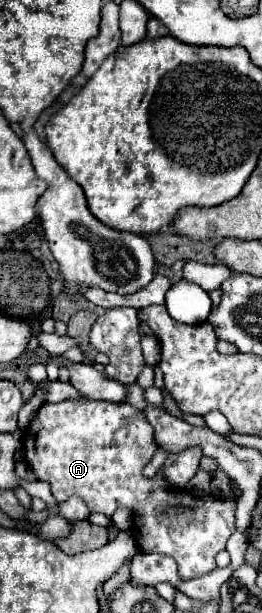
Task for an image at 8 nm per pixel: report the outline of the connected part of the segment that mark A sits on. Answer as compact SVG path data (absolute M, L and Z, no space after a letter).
M65 400L65 402L57 402L57 404L45 402L45 404L41 406L41 410L37 412L35 420L31 422L31 426L27 428L25 436L23 436L23 450L25 450L25 460L27 460L27 464L31 464L33 472L37 474L37 478L51 484L51 492L53 492L53 496L55 496L57 502L63 502L63 500L67 500L69 496L79 496L79 498L87 504L89 510L93 510L93 512L103 512L107 518L111 518L117 508L127 508L127 510L131 510L131 512L133 512L133 532L131 532L131 536L135 538L139 550L145 552L145 554L149 552L149 554L163 554L163 556L173 558L173 560L177 562L179 576L181 576L183 582L193 580L193 578L199 578L199 576L211 572L211 570L215 568L215 556L217 556L217 552L225 550L225 544L227 544L229 536L237 530L237 526L235 526L237 496L235 496L235 494L229 494L227 498L217 498L217 496L213 496L213 494L199 498L199 496L193 496L193 494L187 492L187 490L181 490L181 492L179 492L179 490L173 490L171 484L169 484L169 480L165 480L165 476L161 474L161 470L159 470L153 478L143 476L145 464L149 464L149 460L153 458L153 454L155 454L155 450L157 450L157 442L155 442L153 426L145 420L145 414L143 414L141 410L137 410L137 408L121 408L121 406L115 404L115 402L91 402L91 400Z

